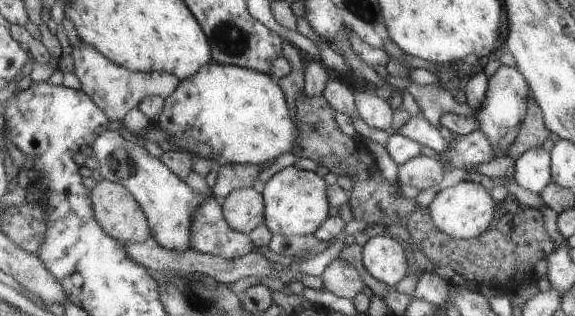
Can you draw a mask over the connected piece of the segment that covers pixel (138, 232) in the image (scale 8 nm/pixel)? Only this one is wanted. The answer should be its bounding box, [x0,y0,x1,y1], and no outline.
[90,179,150,244]

